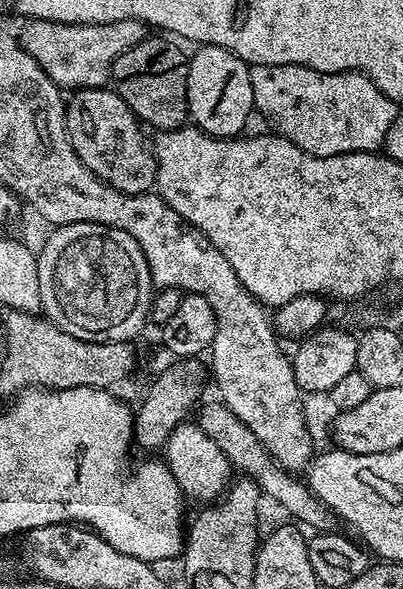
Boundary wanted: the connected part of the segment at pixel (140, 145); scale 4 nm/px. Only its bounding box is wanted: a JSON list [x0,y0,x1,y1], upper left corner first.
[65,87,157,195]

